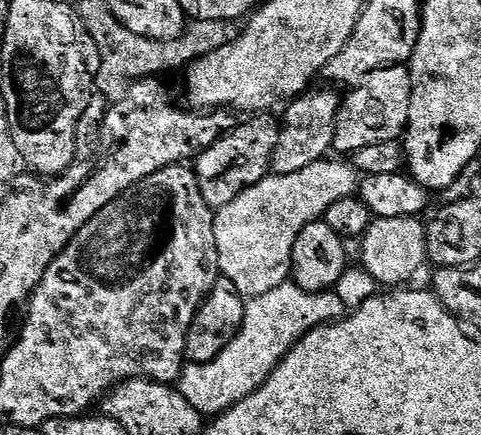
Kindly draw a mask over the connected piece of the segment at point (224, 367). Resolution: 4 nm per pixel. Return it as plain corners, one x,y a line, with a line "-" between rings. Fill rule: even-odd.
293,283
276,287
259,297
251,297
246,301
246,314
239,337
232,339
232,343
228,343
228,347
212,359
212,363
187,364
176,382
176,388
197,413
225,413
255,393
303,335
337,321
347,313
336,292
309,293

